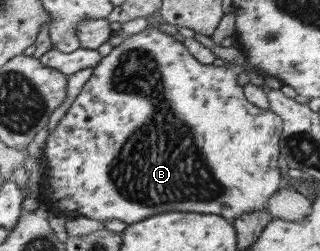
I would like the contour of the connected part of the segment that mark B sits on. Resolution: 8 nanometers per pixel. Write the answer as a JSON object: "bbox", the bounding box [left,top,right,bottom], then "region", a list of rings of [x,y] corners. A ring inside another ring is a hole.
{"bbox":[38,28,281,226],"region":[[[157,28],[144,29],[123,40],[122,45],[114,46],[112,52],[100,61],[100,66],[93,70],[93,75],[45,142],[44,154],[48,171],[45,173],[38,201],[48,204],[54,213],[65,218],[84,216],[100,222],[112,218],[125,222],[128,226],[157,214],[169,212],[215,214],[225,219],[234,219],[251,210],[267,209],[269,198],[279,189],[280,174],[276,158],[279,154],[281,118],[275,112],[262,110],[245,99],[243,88],[237,84],[237,77],[240,72],[246,70],[246,66],[230,64],[226,67],[226,65],[216,67],[212,64],[198,63],[197,59],[186,51],[184,44],[172,40],[170,34],[164,34]]]}

